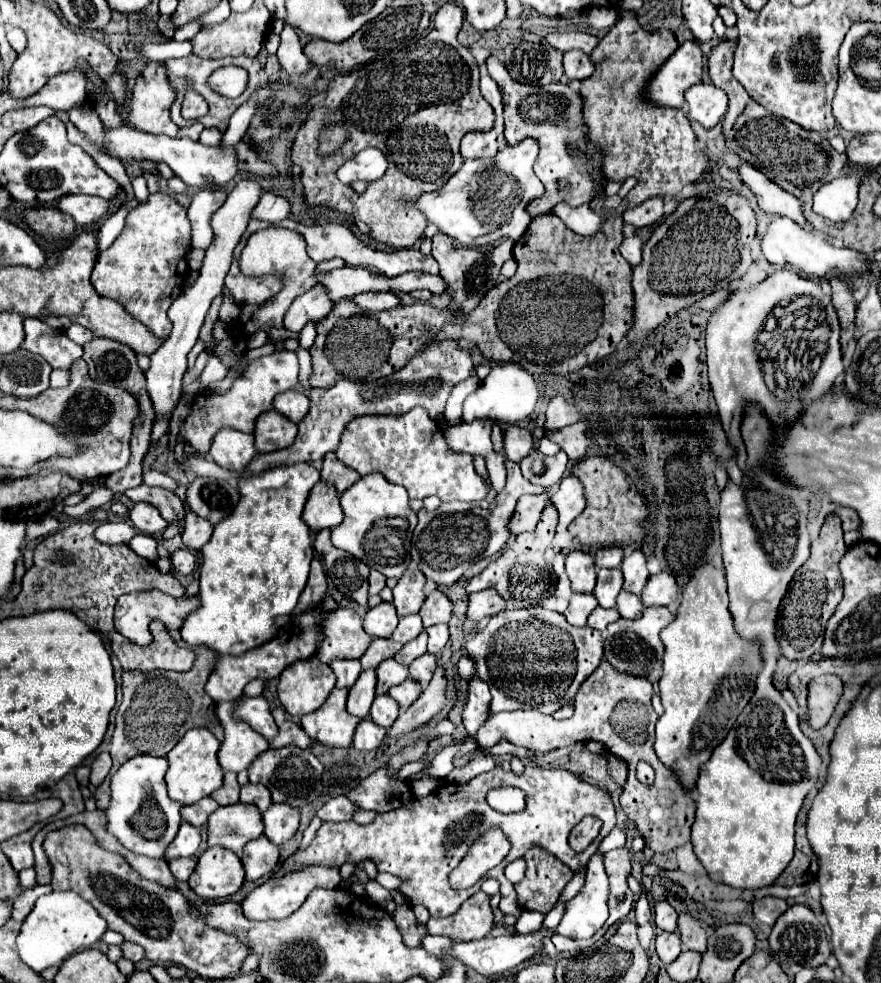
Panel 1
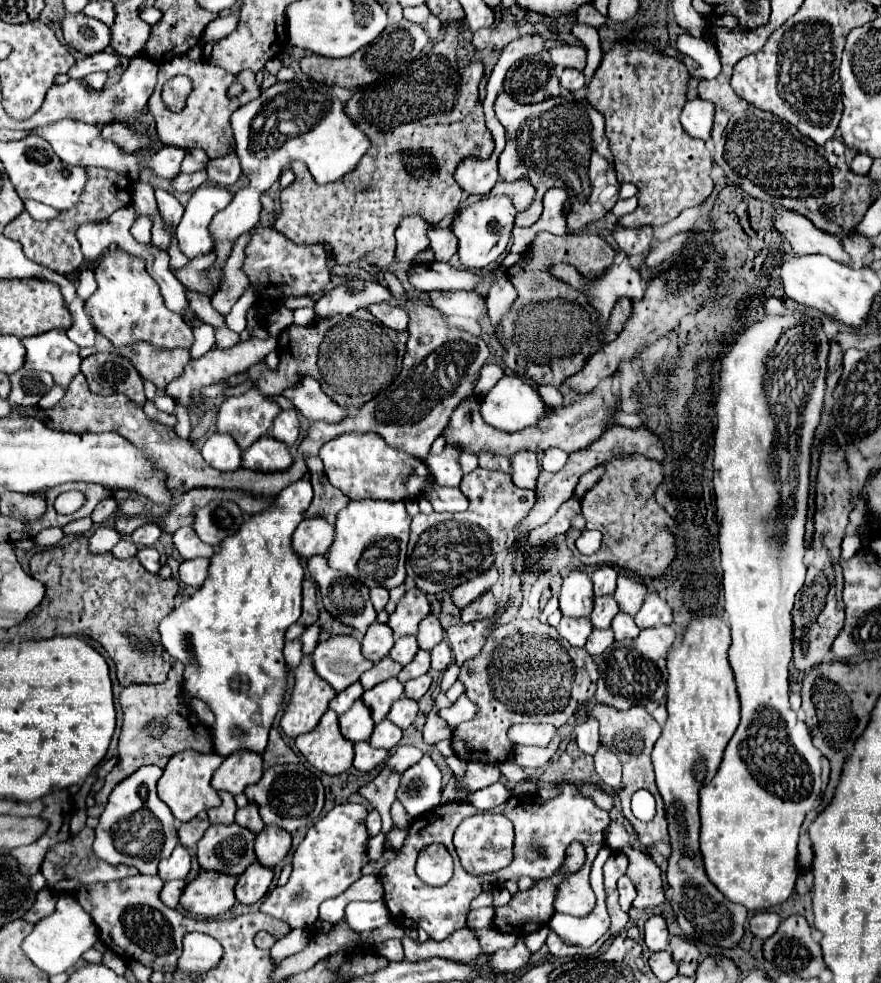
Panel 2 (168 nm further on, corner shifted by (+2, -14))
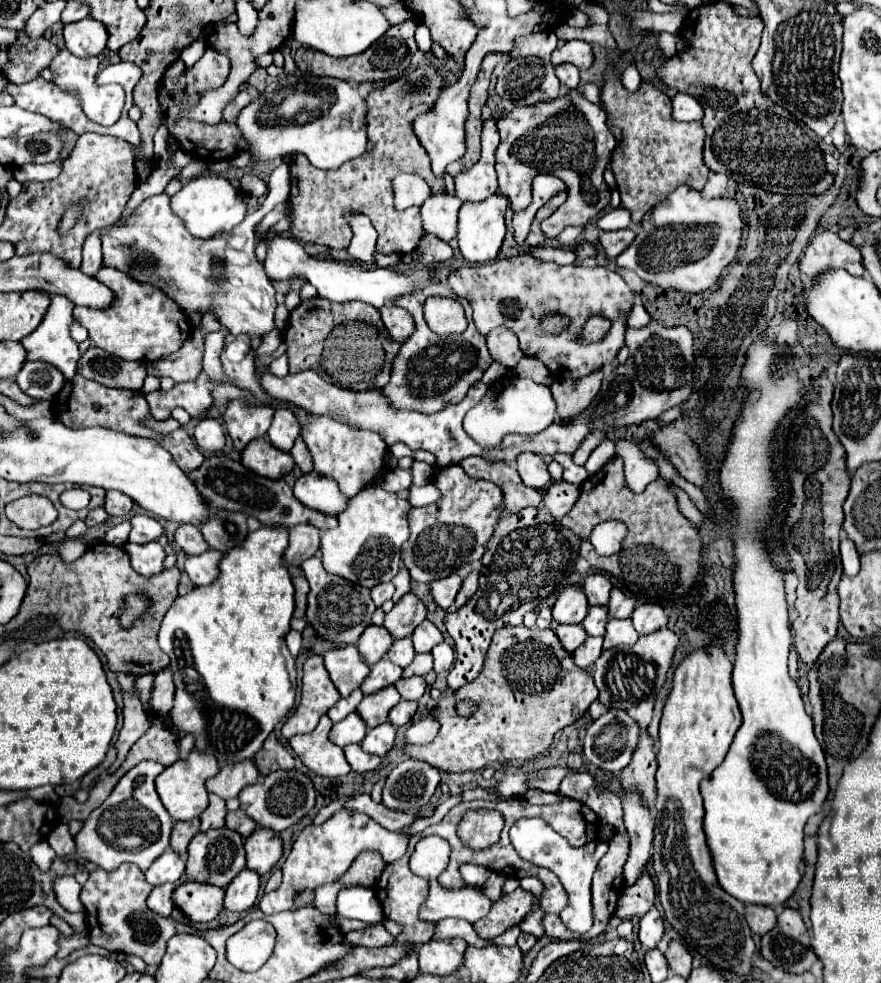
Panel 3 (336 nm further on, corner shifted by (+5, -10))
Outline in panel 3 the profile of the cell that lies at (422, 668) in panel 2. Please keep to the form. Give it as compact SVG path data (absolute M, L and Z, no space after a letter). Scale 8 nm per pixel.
M416 654L414 662L404 668L404 678L410 678L410 676L426 676L428 672L432 670L432 654Z

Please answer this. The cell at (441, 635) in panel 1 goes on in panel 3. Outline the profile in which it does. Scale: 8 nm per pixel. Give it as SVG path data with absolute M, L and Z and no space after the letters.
M440 642L440 644L432 650L432 656L434 656L434 670L436 670L438 674L452 668L454 652L452 652L452 648L450 648L446 642Z

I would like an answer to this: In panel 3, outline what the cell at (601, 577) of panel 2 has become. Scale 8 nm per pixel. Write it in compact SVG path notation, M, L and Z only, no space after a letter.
M588 574L582 586L590 606L606 606L612 590L612 582L604 574Z

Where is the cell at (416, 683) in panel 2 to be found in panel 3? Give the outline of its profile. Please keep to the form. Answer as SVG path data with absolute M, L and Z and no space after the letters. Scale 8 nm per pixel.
M412 676L412 678L400 678L396 684L396 690L404 700L420 700L422 694L426 692L426 682L422 676Z

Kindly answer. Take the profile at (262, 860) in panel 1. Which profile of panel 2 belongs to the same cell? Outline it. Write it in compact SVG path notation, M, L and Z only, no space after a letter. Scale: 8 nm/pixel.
M253 862L253 866L249 866L249 870L245 870L245 874L241 874L241 878L235 884L237 902L255 904L267 894L271 880L273 880L273 870L259 862Z

